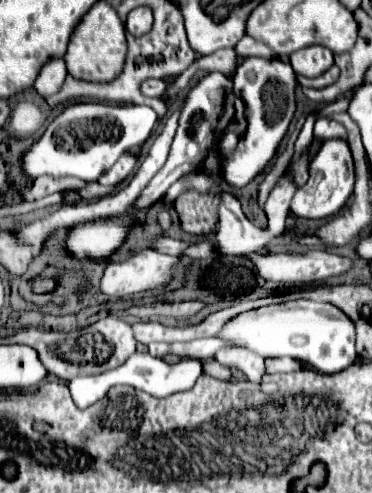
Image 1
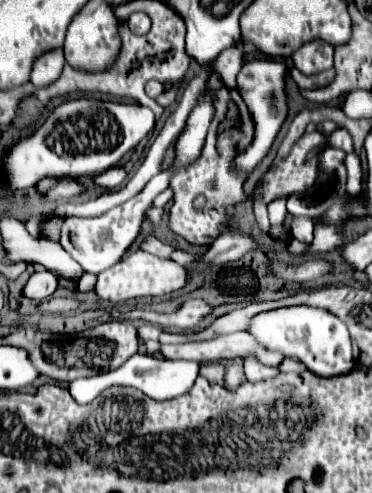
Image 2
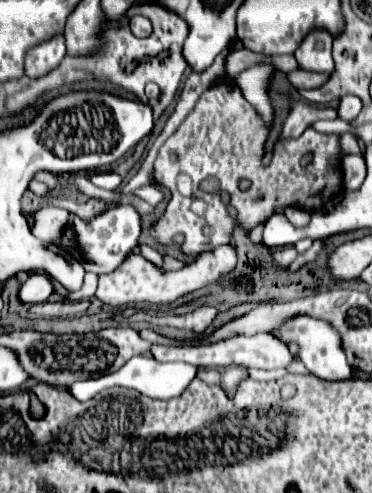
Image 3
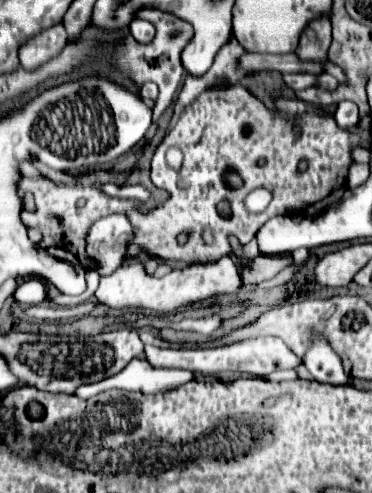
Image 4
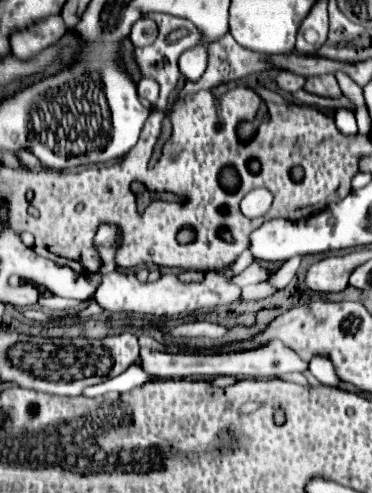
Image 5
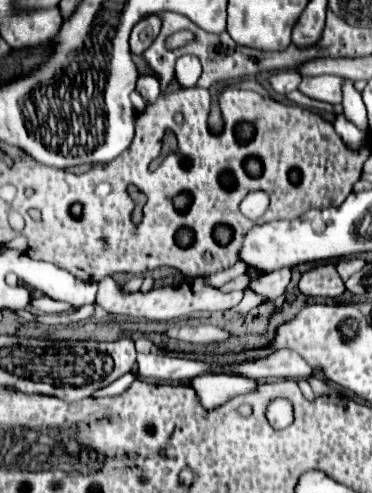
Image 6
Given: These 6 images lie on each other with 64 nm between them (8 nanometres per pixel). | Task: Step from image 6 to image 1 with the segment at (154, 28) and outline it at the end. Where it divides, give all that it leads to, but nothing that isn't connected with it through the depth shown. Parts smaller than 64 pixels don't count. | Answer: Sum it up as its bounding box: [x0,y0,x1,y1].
[126,8,152,36]

